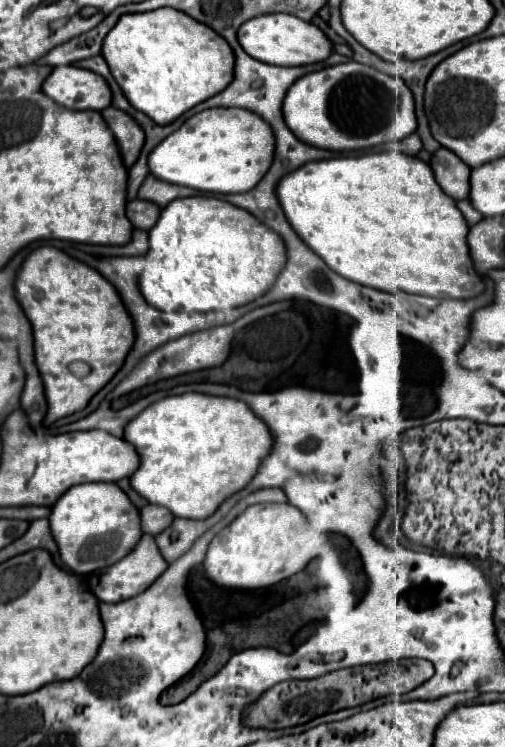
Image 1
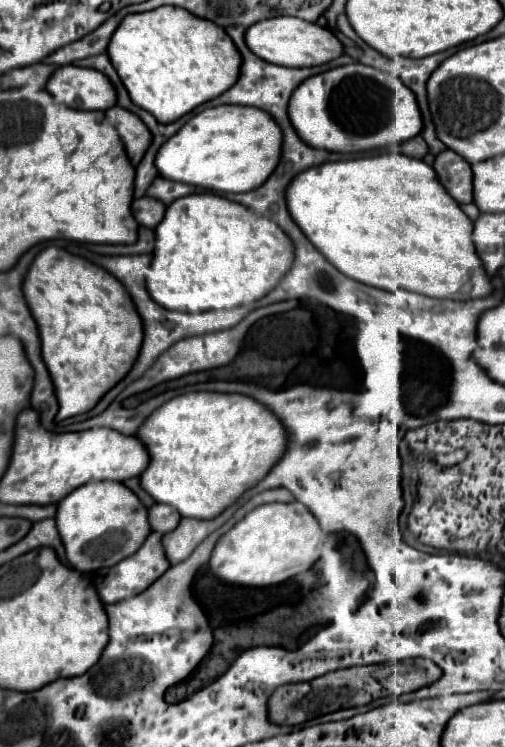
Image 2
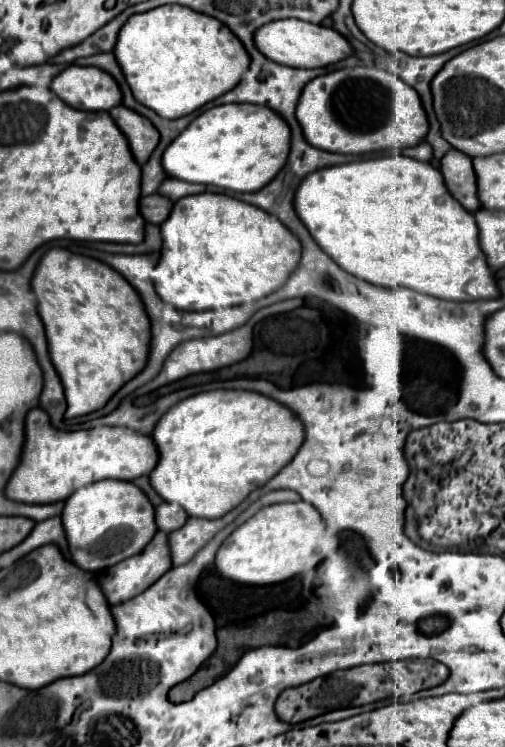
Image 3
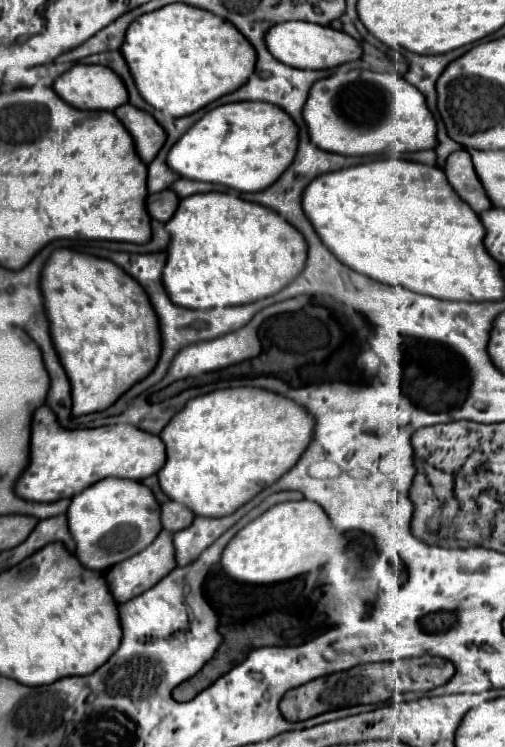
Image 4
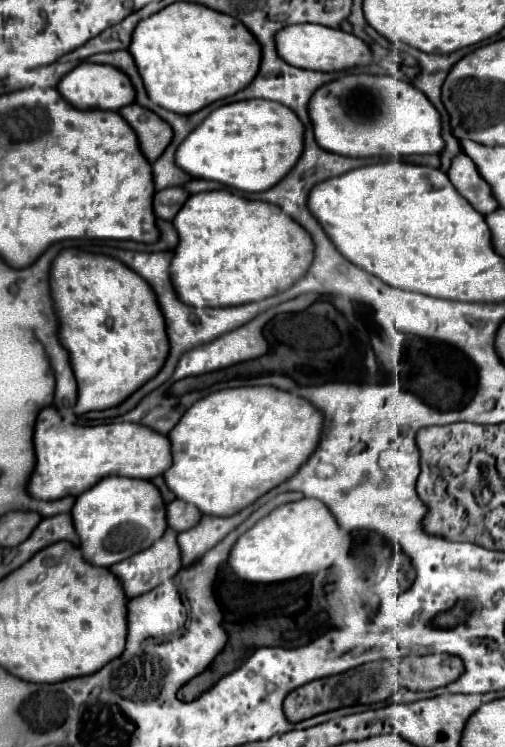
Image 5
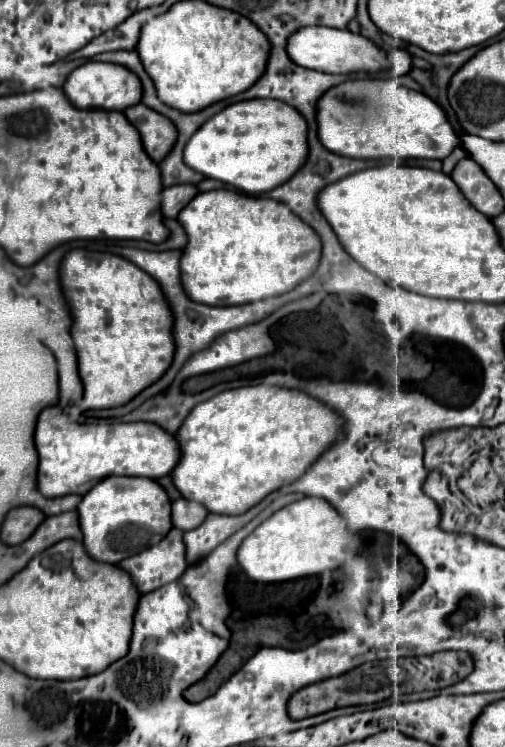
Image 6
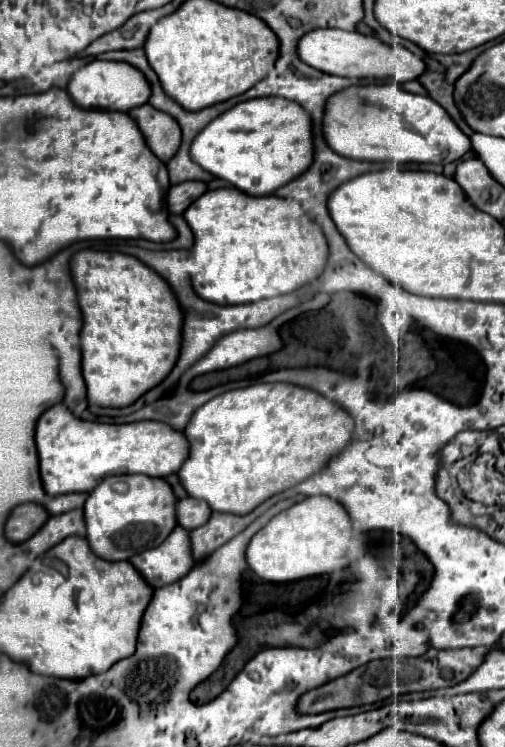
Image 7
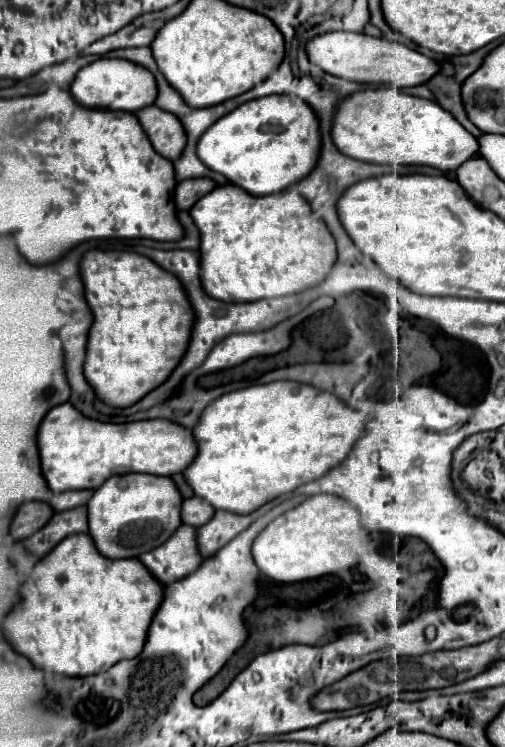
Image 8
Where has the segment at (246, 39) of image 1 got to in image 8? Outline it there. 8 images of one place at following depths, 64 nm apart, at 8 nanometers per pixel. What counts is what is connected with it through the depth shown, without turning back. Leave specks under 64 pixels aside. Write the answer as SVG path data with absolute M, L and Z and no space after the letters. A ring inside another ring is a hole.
M356 32L318 34L306 42L306 54L308 60L320 66L324 72L344 80L354 80L364 84L392 84L396 88L406 88L406 86L424 84L438 72L438 64L434 60L426 58L416 50L406 48L404 44L390 42L386 38L372 38Z

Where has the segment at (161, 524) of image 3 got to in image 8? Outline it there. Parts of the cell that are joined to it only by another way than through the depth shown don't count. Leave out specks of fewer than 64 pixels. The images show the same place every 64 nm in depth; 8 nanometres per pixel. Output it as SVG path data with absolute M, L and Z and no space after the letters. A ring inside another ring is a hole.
M192 496L182 504L182 522L188 526L198 528L200 524L208 522L212 514L214 514L214 508L206 500L200 500L198 496Z

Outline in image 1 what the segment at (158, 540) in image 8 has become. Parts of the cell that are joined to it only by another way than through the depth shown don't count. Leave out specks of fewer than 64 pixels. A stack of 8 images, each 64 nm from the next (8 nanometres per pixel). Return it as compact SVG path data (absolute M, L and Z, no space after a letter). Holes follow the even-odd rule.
M110 482L72 486L52 506L48 520L62 562L76 574L90 574L112 566L126 556L142 536L138 508L116 484Z

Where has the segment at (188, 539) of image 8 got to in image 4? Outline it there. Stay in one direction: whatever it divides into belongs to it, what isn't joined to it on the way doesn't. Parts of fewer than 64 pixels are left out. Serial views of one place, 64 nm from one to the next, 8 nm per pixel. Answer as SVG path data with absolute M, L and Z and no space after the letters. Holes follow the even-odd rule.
M160 532L158 538L144 552L112 566L106 572L106 582L108 582L108 588L110 588L110 594L114 596L114 600L118 604L122 604L124 600L136 598L136 596L140 596L140 592L146 592L148 588L152 588L156 582L162 580L164 574L168 574L174 568L176 568L176 560L174 560L174 552L172 552L172 534Z

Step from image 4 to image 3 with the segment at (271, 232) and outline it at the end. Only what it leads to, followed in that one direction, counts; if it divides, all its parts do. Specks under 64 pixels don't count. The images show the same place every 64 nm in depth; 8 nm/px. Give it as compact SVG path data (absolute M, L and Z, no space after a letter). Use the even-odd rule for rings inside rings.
M204 192L180 198L174 202L166 222L160 224L160 232L162 248L160 260L152 272L152 282L160 300L176 310L222 310L228 306L256 302L276 292L300 260L300 242L284 228L284 224L280 224L274 216L268 216L264 210L226 194Z

